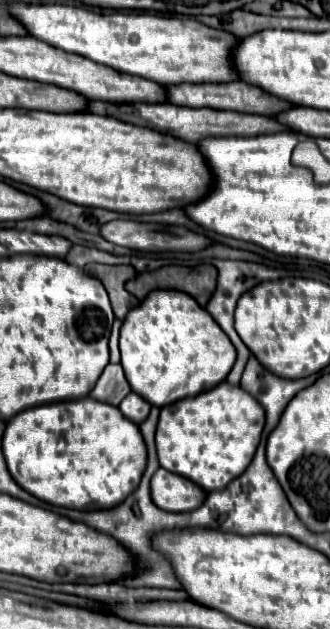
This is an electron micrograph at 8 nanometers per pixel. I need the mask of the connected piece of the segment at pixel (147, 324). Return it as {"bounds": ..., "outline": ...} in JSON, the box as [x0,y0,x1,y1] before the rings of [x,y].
{"bounds":[120,290,236,408],"outline":[[[152,290],[140,306],[126,314],[120,330],[120,354],[132,392],[158,408],[212,390],[226,380],[236,360],[230,338],[214,318],[192,296],[178,290]]]}

